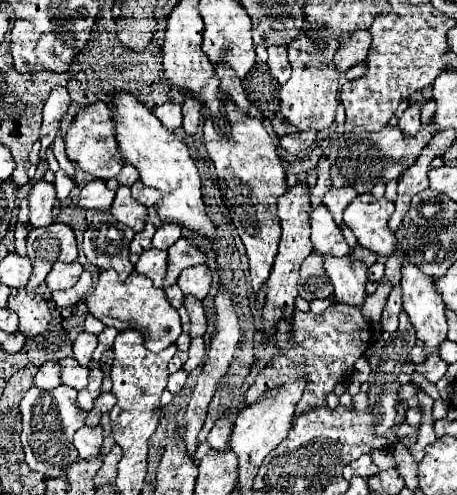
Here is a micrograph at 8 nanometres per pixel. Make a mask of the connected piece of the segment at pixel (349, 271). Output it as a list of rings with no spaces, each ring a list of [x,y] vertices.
[[[350,256],[324,258],[324,270],[334,284],[334,296],[338,298],[338,302],[358,308],[364,304],[364,284],[368,280],[368,266],[364,262],[352,260]]]

